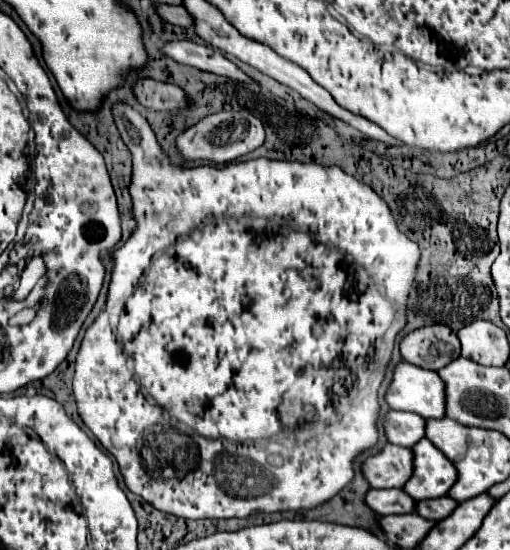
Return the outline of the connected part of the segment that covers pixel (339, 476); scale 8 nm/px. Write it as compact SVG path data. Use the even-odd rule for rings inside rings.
M119 101L119 103L113 105L113 121L115 121L115 125L117 125L117 129L119 129L119 133L121 133L125 145L129 147L129 151L131 151L131 155L133 155L133 181L131 181L131 185L129 185L129 193L131 193L131 199L133 199L133 211L135 211L135 219L137 219L137 231L129 237L129 241L127 241L121 249L117 249L117 251L113 253L115 265L113 265L113 273L111 273L111 285L109 285L109 295L107 295L107 309L111 309L111 307L113 307L115 303L119 303L119 301L123 303L121 319L119 319L119 325L117 325L117 331L119 331L121 337L117 337L117 333L113 331L113 327L111 327L111 323L109 323L109 313L103 311L103 313L95 319L95 323L87 329L85 339L83 339L83 343L81 343L81 349L79 349L79 355L77 355L73 391L75 391L77 409L79 409L81 419L83 419L85 425L93 431L93 435L101 441L101 445L103 445L111 455L115 455L115 459L119 461L119 469L121 469L121 473L123 473L123 477L125 477L127 487L129 487L135 495L143 497L147 503L151 503L153 507L157 507L159 511L165 511L165 513L171 513L171 515L177 515L177 517L185 517L185 519L229 519L229 517L239 517L239 519L243 519L243 517L247 517L247 515L251 515L251 513L257 513L257 511L267 511L267 513L273 513L273 511L299 511L299 509L311 509L311 507L315 507L315 505L321 505L323 501L327 501L327 499L331 499L333 495L337 495L337 493L353 479L353 465L351 465L351 463L353 463L353 457L357 457L361 451L369 449L369 447L375 445L375 441L377 441L377 427L375 427L377 413L379 413L377 389L379 389L379 383L383 381L385 367L387 367L387 363L389 363L391 349L393 349L393 347L385 341L385 335L387 335L387 331L391 331L391 337L395 337L397 331L399 331L399 327L403 327L403 323L405 323L405 301L407 301L407 293L409 293L409 287L411 287L411 283L413 283L415 267L417 267L417 261L419 261L417 243L413 243L407 235L403 235L403 233L397 229L397 223L393 221L389 207L385 205L385 201L383 201L371 187L367 187L365 183L357 181L357 179L351 177L351 175L345 175L339 167L321 167L321 165L317 165L317 163L271 161L271 159L253 159L253 161L231 163L231 165L223 165L223 167L211 167L211 165L201 165L201 167L175 167L175 165L169 165L167 157L163 155L163 151L161 151L161 147L159 147L159 143L157 143L157 139L155 139L151 127L149 127L145 115L143 115L141 111L137 111L137 109L133 109L131 105ZM239 213L247 213L247 215L253 215L253 217L277 217L277 219L281 219L281 221L277 223L277 225L281 225L281 231L277 229L277 233L271 233L271 235L269 235L269 233L259 233L259 231L251 229L251 227L249 227L249 221L245 223L243 217L239 217ZM317 361L325 361L325 365L321 365L321 369L319 369L319 367L317 367ZM287 391L293 391L293 393L299 395L299 405L295 405L295 417L291 419L291 423L287 421L287 427L293 431L293 433L291 433L293 437L289 437L289 439L299 439L299 441L301 441L303 435L313 435L313 439L311 439L311 441L303 441L303 443L295 441L291 447L285 447L285 445L281 445L279 441L275 441L275 443L273 443L273 441L259 441L259 439L269 439L271 435L275 435L275 423L279 421L279 415L277 415L277 413L279 413L279 405L283 403L283 395L285 395ZM171 419L175 419L177 423L181 423L181 425L185 425L187 429L191 429L193 435L191 435L185 427L177 425L177 423L171 421ZM167 423L175 423L175 427L173 427L175 439L163 437L161 443L155 443L157 437L151 437L151 435L159 435L161 427L163 427L163 429L169 427Z

